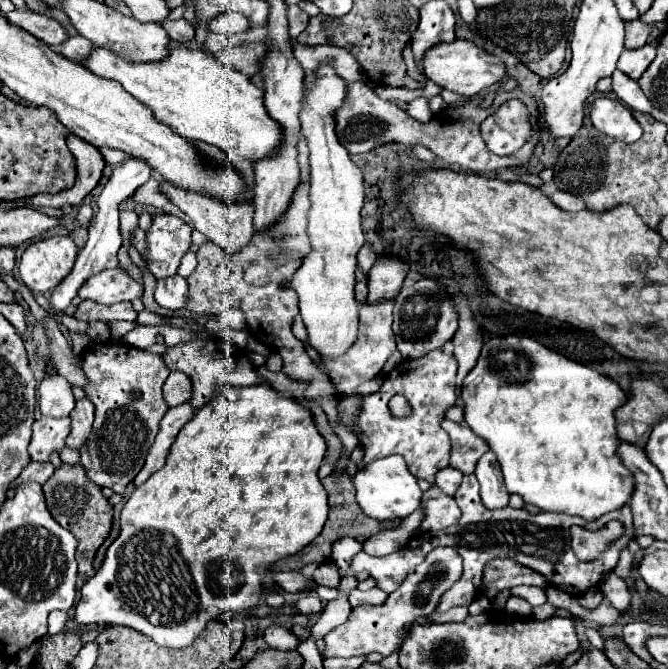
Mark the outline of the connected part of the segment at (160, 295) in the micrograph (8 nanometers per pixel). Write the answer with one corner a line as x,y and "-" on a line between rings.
173,276
169,280
157,280
155,302
163,308
187,308
187,290
189,284
181,276

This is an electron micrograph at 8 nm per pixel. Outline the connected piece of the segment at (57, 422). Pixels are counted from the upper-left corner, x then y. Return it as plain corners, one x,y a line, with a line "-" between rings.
41,416
33,422
33,438
29,444
29,456
37,462
49,462
53,452
65,448
65,440
71,432
71,418
51,418

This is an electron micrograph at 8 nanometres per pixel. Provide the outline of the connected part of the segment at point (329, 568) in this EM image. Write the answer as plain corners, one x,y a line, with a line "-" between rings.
323,564
323,566
319,566
317,570
315,570
315,574
313,574
313,580
317,582
317,584
325,584
325,586
331,586
333,584
333,588
337,588
339,586
339,570
335,568
335,564

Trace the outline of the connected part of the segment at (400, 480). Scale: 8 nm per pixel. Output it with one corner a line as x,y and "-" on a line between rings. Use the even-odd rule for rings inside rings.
391,454
385,458
377,458
365,468
357,470
351,476
351,482
355,486
355,498
361,510
377,520
393,520
393,518
405,518
413,510
419,508
421,500
421,488
417,486
417,478
409,472
405,458
399,454

